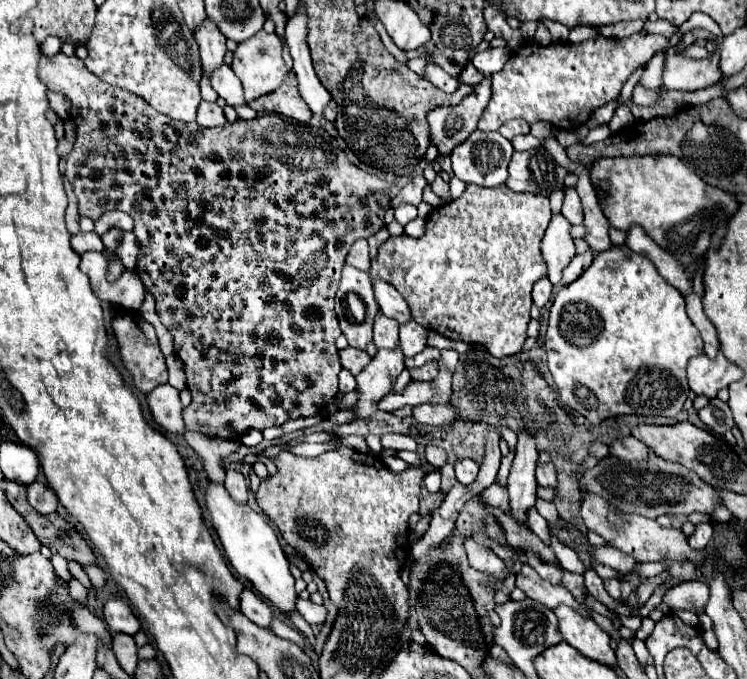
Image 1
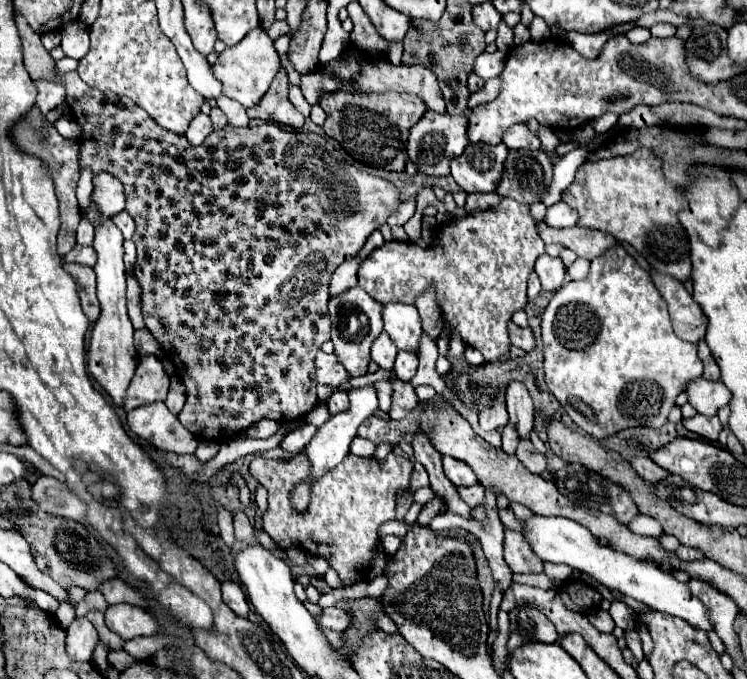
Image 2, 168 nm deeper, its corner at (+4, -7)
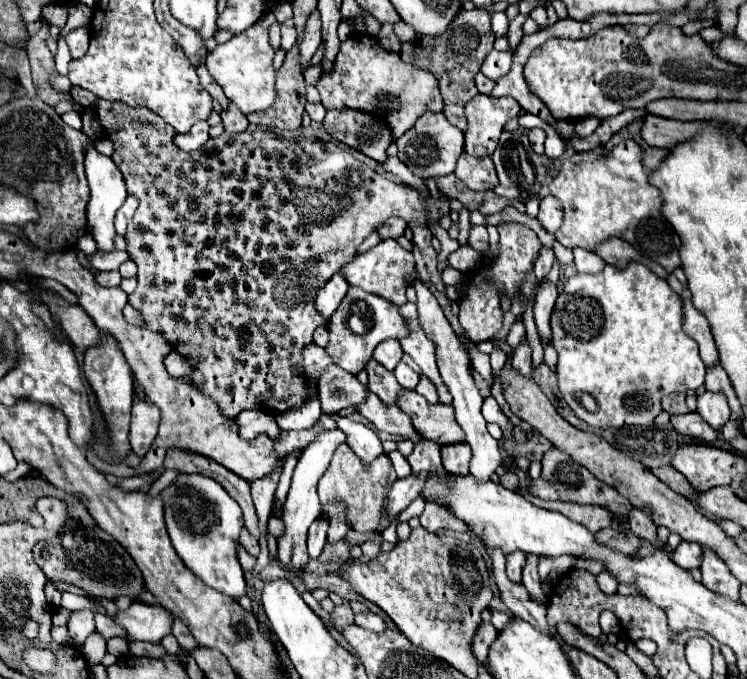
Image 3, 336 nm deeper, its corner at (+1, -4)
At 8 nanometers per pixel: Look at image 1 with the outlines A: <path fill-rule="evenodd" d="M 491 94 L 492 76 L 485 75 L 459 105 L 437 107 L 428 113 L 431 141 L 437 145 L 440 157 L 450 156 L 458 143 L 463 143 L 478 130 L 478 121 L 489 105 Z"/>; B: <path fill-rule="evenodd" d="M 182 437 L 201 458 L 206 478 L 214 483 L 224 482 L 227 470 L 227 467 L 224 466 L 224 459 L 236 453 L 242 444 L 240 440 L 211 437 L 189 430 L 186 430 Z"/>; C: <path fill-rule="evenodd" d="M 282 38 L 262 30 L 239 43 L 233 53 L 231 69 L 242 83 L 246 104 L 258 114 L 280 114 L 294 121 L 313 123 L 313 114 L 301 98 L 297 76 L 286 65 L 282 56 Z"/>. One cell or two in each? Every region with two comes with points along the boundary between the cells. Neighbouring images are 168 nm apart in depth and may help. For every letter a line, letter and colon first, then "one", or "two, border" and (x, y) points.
A: one
B: one
C: two, border (292, 73), (274, 90), (247, 103)

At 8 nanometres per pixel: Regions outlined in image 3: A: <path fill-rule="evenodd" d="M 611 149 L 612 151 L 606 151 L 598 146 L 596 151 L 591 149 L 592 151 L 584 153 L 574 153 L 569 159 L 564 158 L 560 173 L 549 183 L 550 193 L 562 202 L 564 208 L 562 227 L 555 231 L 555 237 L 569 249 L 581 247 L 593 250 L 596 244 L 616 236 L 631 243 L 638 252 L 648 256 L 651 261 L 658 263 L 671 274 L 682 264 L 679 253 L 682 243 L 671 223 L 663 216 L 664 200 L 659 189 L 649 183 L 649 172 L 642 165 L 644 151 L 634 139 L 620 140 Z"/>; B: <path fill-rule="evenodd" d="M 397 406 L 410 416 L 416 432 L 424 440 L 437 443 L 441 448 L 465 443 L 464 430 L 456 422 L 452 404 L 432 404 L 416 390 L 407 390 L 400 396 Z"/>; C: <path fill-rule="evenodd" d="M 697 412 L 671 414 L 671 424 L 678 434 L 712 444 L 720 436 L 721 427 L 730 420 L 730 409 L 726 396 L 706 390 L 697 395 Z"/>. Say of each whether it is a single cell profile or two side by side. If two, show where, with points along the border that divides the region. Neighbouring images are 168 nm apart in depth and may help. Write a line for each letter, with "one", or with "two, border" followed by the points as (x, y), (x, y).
A: one
B: one
C: two, border (697, 411), (708, 423), (719, 433)

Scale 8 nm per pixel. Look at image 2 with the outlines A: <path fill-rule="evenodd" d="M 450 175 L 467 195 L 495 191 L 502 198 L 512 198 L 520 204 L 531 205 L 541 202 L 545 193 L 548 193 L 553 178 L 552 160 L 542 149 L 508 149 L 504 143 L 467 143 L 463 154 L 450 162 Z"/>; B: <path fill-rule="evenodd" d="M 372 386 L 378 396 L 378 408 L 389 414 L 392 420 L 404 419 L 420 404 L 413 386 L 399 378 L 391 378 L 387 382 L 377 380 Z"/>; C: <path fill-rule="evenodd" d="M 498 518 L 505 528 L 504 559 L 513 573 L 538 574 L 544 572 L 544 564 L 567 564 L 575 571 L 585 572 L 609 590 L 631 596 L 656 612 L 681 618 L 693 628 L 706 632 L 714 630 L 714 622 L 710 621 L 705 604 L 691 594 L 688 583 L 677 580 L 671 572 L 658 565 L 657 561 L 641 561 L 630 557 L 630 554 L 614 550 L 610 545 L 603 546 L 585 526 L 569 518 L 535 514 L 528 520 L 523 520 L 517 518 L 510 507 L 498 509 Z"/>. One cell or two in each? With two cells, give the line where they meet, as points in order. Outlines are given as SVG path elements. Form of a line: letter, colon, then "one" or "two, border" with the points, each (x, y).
A: two, border (508, 149), (503, 162), (501, 177), (495, 190)
B: two, border (387, 381), (391, 387), (390, 406), (387, 412)
C: two, border (505, 529), (518, 531), (532, 551), (545, 563)

